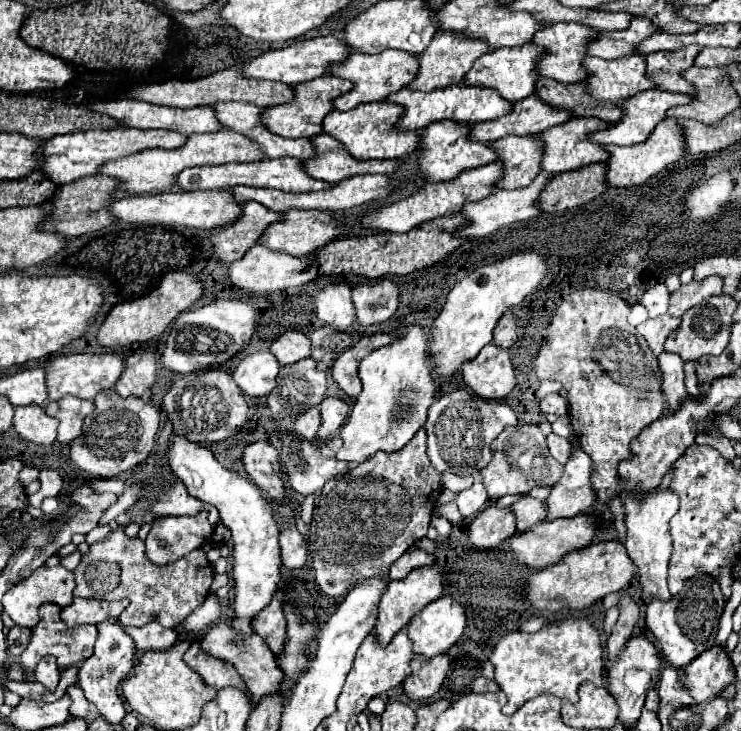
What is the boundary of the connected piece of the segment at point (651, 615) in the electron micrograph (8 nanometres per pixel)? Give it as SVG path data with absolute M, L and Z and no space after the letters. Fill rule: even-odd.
M698 576L684 584L682 592L678 592L668 602L652 598L646 610L646 624L660 642L660 648L666 656L666 660L674 668L684 668L690 664L696 656L712 648L716 632L718 632L718 620L724 610L722 592L718 586L718 580L712 576Z

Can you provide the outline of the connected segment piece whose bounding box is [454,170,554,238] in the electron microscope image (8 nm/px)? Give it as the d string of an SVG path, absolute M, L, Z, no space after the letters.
M542 170L542 172L536 176L536 180L534 180L528 188L498 190L498 192L494 192L492 196L480 200L480 202L470 202L470 204L466 204L460 214L462 214L468 222L472 222L472 224L468 224L464 230L458 230L454 236L464 236L464 238L470 238L470 236L488 236L488 234L500 230L500 228L510 226L512 222L526 222L526 220L536 218L538 214L542 214L542 210L538 208L538 196L540 196L540 192L546 188L546 184L550 182L552 176L554 176L554 174Z

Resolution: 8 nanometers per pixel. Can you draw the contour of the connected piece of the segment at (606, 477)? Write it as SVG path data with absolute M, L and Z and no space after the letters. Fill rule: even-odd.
M576 290L556 308L534 360L534 372L540 380L558 380L568 390L574 436L594 462L590 486L600 502L608 502L618 494L618 462L630 458L630 442L642 432L642 428L650 426L650 422L658 420L666 410L666 398L660 392L662 372L658 368L658 360L638 330L628 324L628 314L630 306L610 290Z

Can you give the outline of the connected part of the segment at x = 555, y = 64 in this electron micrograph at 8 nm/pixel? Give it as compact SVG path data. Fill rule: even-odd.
M558 22L552 26L542 28L534 36L534 44L542 46L546 50L544 58L538 62L538 74L548 76L556 82L582 82L586 78L586 68L582 66L582 58L586 58L586 46L598 36L594 28L586 28L584 24L572 24L572 22Z

